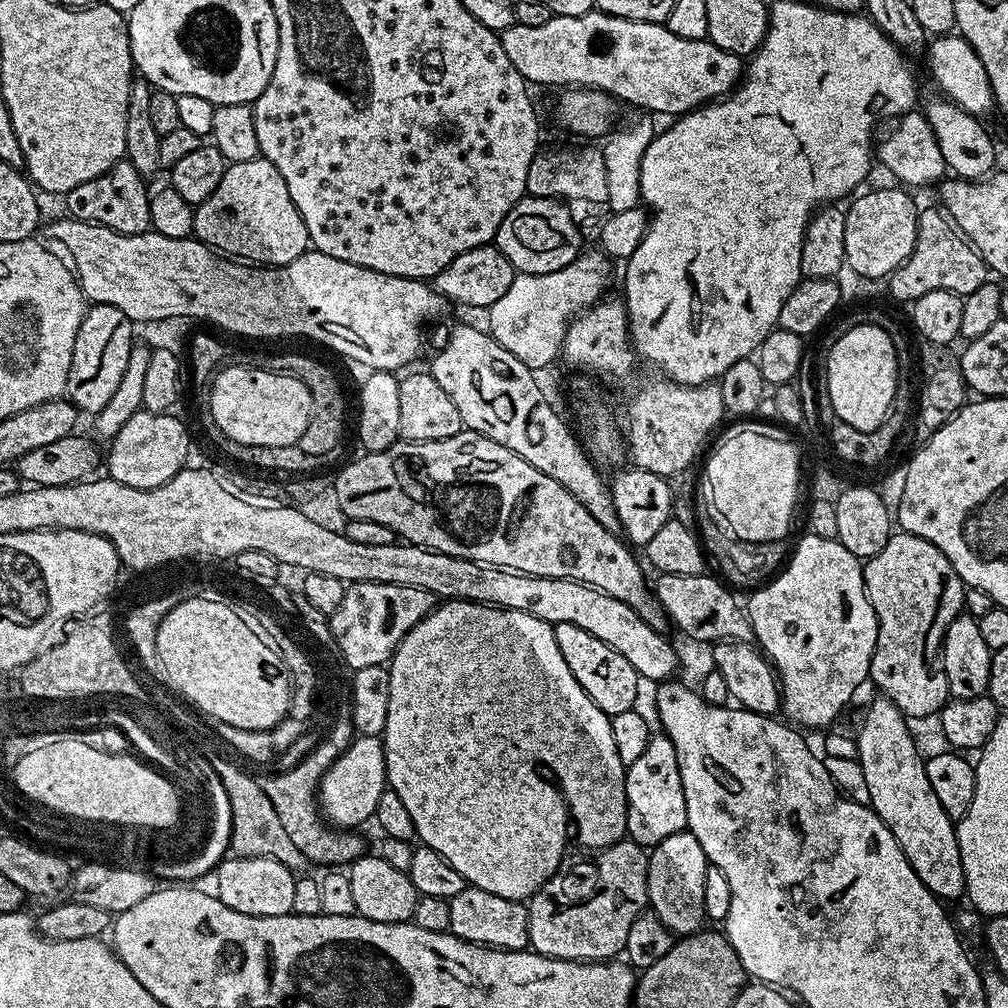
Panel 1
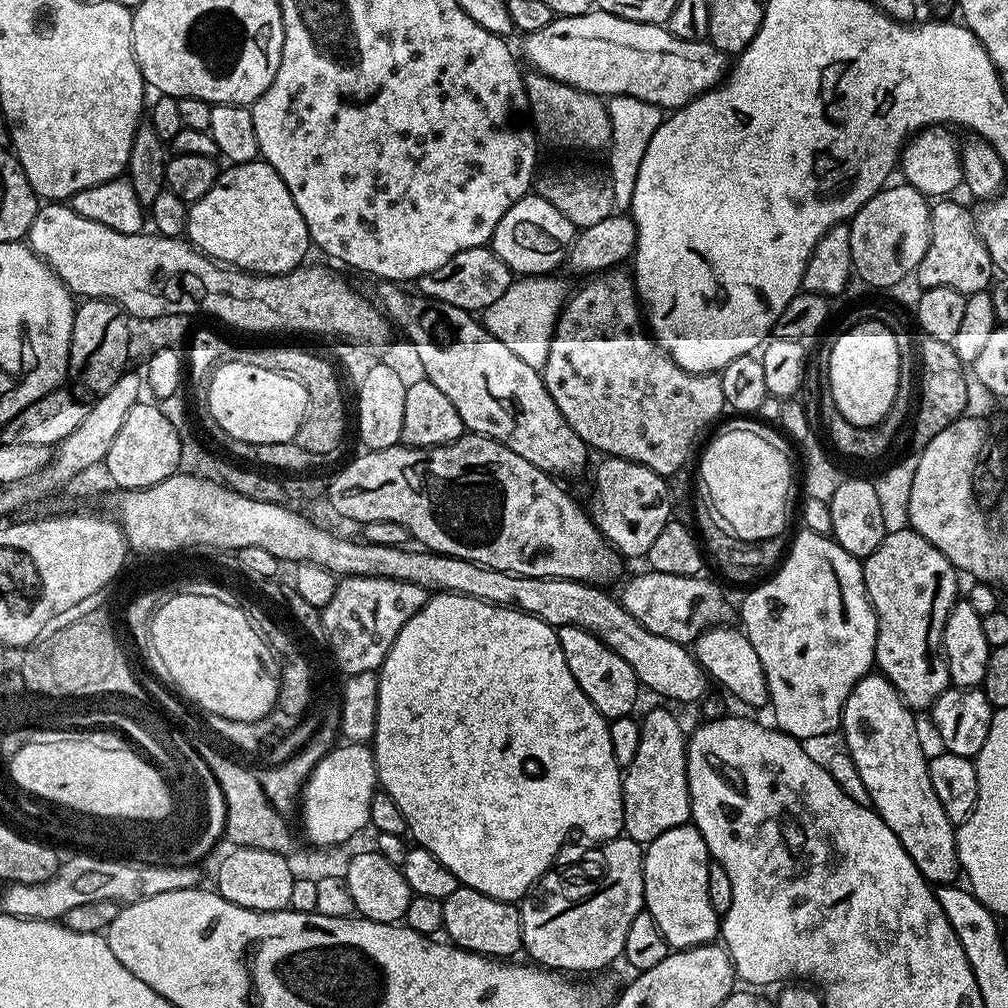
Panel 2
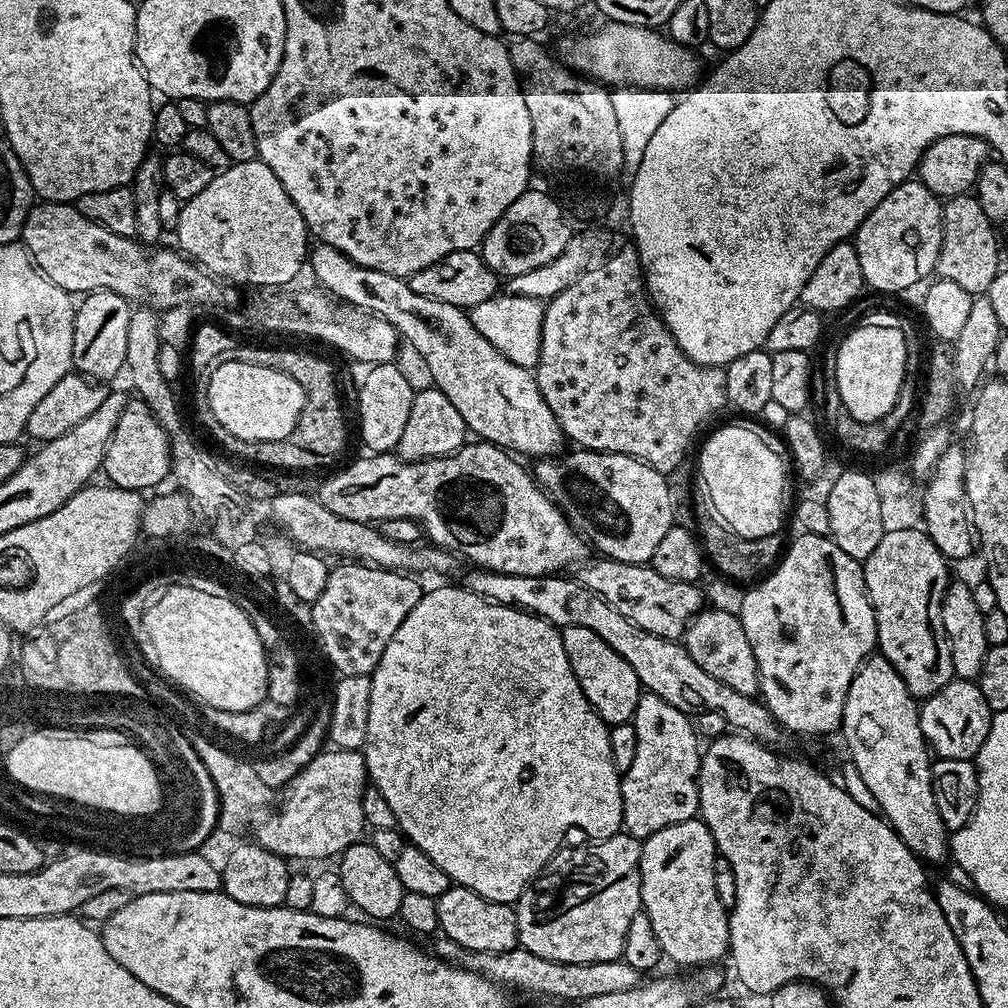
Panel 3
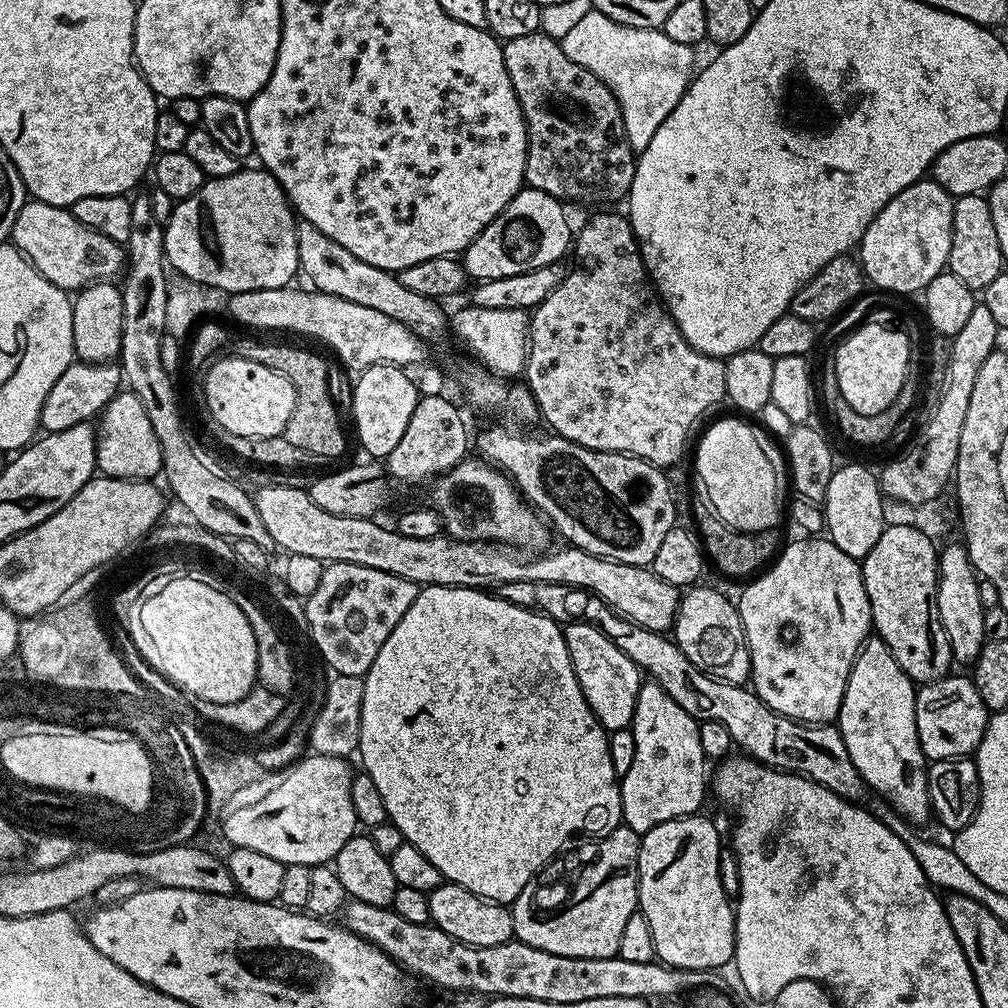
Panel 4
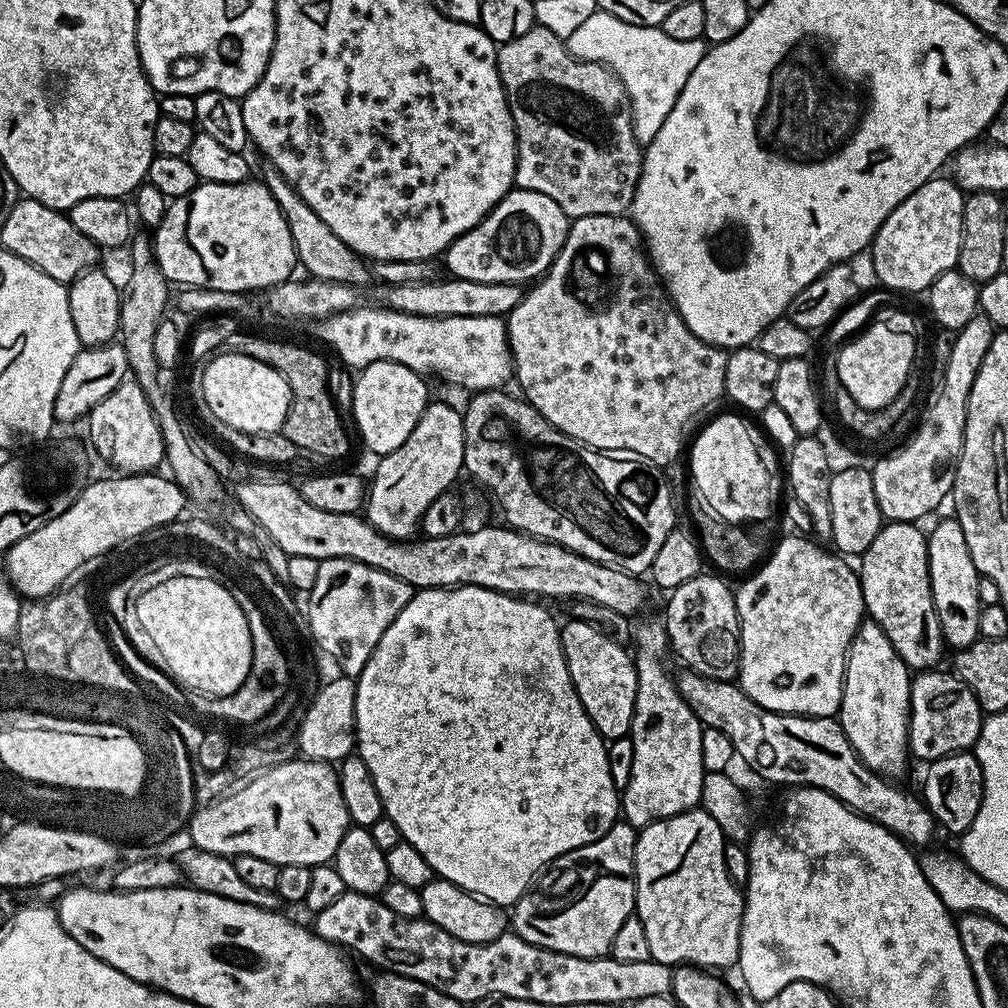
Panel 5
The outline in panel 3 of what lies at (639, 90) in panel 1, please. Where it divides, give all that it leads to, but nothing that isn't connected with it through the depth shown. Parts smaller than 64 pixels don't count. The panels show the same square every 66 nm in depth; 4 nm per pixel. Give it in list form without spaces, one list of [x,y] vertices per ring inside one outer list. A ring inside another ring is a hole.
[[[604,22],[597,32],[588,32],[585,36],[576,36],[561,46],[558,56],[573,72],[586,76],[605,86],[631,86],[633,88],[656,88],[659,92],[683,93],[701,83],[700,60],[697,53],[690,48],[684,48],[678,42],[668,39],[667,35],[651,28],[634,26],[633,24],[618,24]]]

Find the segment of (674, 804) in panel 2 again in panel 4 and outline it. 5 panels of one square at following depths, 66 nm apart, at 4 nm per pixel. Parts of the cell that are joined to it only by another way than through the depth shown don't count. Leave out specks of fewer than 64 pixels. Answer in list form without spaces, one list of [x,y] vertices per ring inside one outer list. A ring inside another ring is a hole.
[[[651,682],[641,683],[638,690],[638,702],[634,706],[634,718],[631,722],[634,734],[634,762],[626,770],[620,781],[620,805],[622,806],[623,827],[641,834],[662,826],[662,822],[677,820],[683,816],[694,816],[701,811],[700,803],[704,800],[704,754],[705,737],[700,737],[701,725],[662,686]]]

